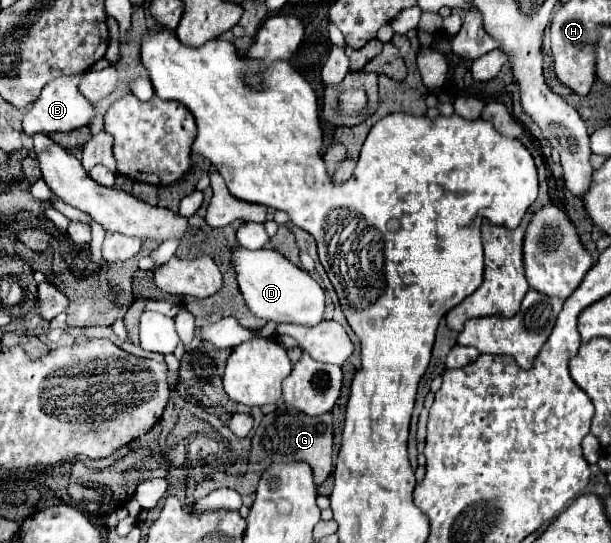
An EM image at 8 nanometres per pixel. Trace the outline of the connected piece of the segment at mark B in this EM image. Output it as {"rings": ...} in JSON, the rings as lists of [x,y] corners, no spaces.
{"rings":[[[65,75],[59,77],[51,83],[47,83],[47,87],[41,91],[39,99],[31,105],[31,109],[25,113],[23,117],[23,131],[27,135],[35,135],[35,133],[55,133],[55,131],[73,131],[73,129],[81,129],[81,127],[89,127],[95,119],[95,105],[85,99],[79,91],[79,83],[81,83],[83,75]]]}

